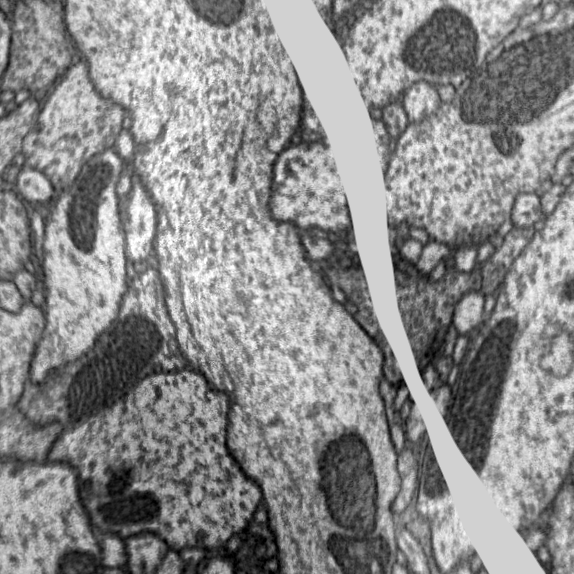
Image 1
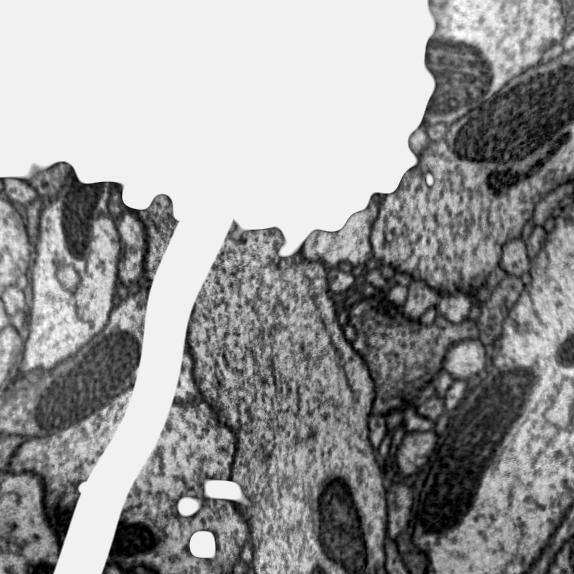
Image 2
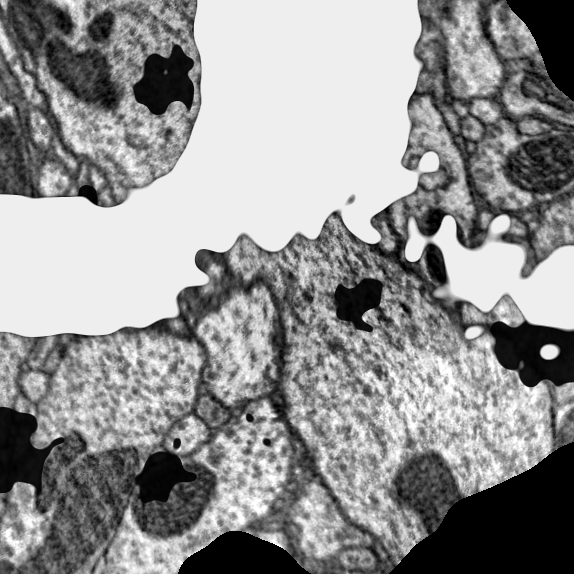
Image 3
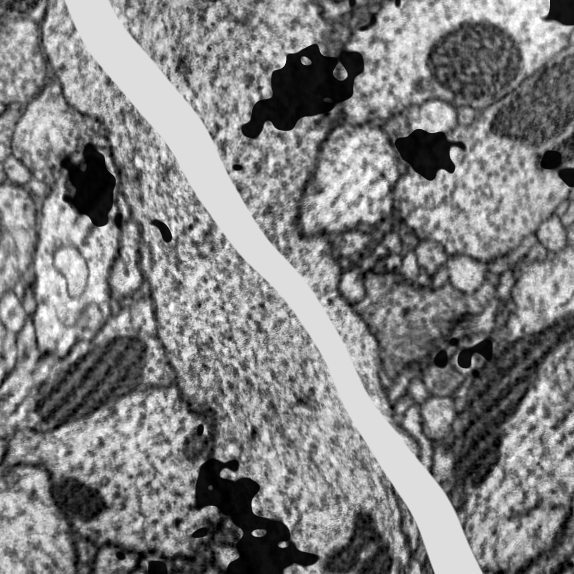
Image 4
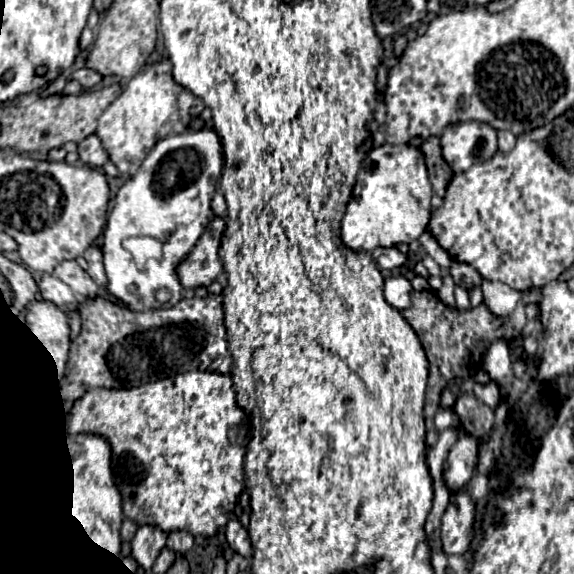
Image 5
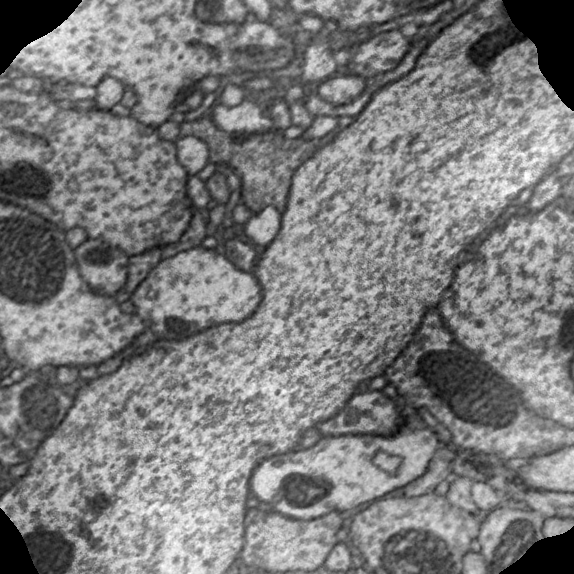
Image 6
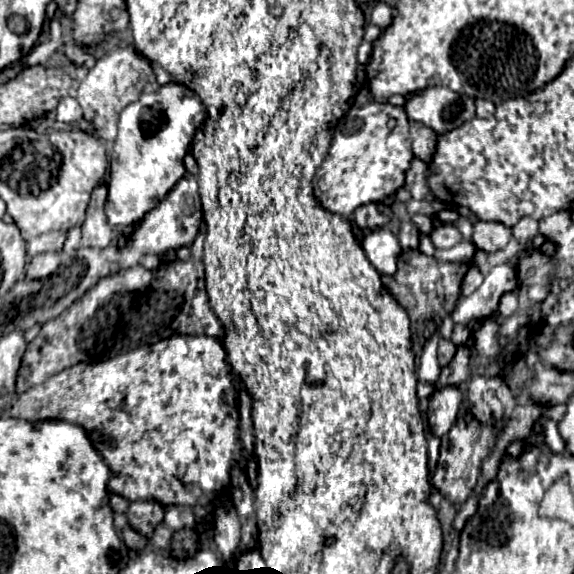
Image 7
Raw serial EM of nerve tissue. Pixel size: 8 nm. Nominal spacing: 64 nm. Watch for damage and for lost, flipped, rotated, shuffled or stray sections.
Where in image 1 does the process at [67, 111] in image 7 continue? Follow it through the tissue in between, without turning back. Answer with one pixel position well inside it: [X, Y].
[34, 185]

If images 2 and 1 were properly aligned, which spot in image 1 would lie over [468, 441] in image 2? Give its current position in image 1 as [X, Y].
[473, 394]

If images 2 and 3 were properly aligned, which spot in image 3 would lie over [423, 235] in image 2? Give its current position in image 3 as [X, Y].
[143, 369]

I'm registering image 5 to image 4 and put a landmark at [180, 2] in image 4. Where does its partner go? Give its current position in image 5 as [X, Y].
[264, 8]

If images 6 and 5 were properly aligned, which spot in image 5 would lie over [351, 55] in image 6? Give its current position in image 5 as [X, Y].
[476, 500]

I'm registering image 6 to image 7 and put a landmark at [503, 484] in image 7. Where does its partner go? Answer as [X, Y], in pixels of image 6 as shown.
[369, 8]

